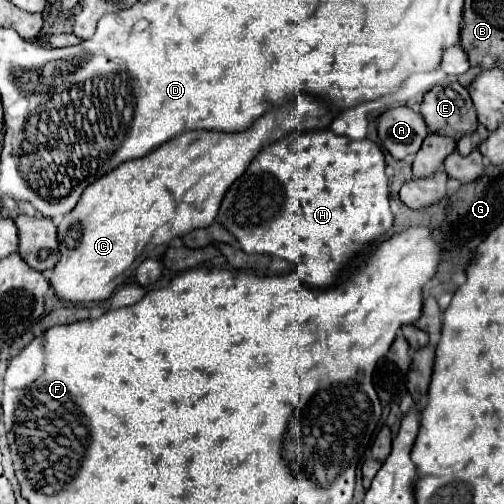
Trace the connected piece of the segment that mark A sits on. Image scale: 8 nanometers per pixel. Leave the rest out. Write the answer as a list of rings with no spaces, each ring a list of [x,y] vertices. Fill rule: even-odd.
[[[392,107],[378,119],[378,137],[394,159],[414,155],[428,135],[422,115],[410,107]]]

